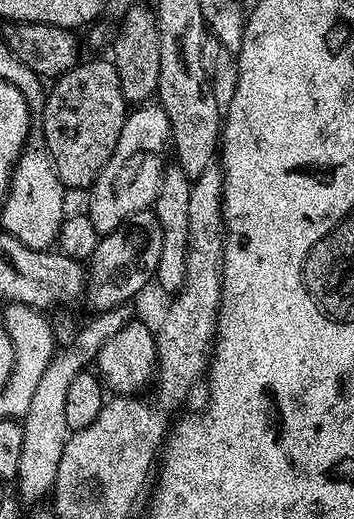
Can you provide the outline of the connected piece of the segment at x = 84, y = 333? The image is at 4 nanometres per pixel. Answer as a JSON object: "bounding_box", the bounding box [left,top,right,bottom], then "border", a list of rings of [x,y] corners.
{"bounding_box":[17,304,133,502],"border":[[[130,304],[118,305],[115,309],[104,309],[96,312],[75,333],[75,338],[67,346],[56,348],[51,356],[51,362],[45,367],[45,375],[41,375],[37,383],[37,391],[33,391],[33,403],[29,403],[29,411],[21,419],[25,444],[21,450],[21,467],[17,478],[19,485],[20,502],[39,501],[43,496],[50,494],[55,487],[57,479],[57,466],[61,463],[61,451],[65,451],[65,443],[69,436],[69,430],[65,423],[65,399],[69,399],[69,383],[78,373],[84,372],[87,365],[98,358],[101,347],[121,327],[125,327],[133,319]]]}

